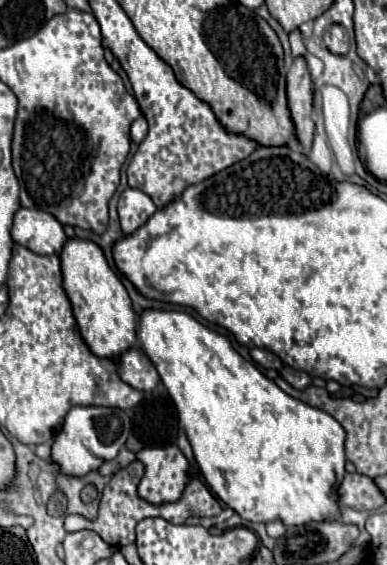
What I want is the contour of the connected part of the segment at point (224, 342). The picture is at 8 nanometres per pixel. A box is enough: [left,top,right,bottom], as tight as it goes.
[136,309,346,525]

